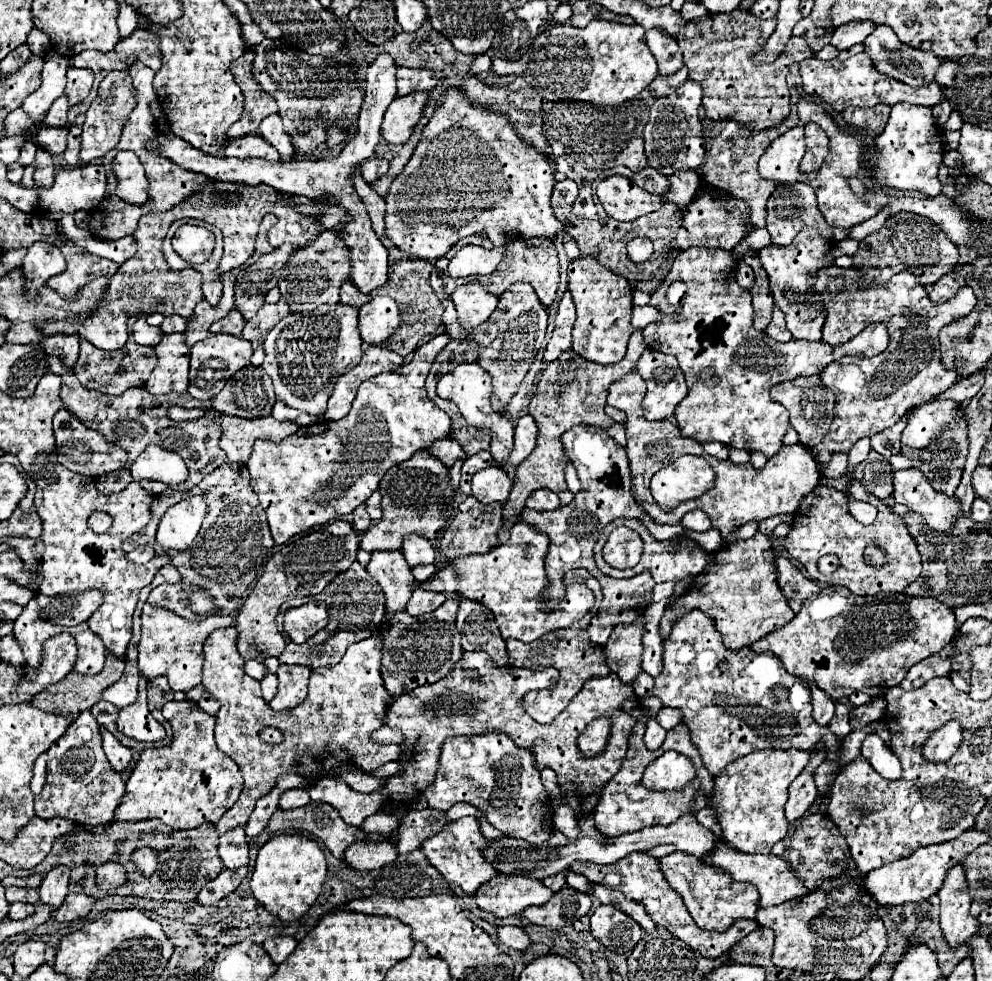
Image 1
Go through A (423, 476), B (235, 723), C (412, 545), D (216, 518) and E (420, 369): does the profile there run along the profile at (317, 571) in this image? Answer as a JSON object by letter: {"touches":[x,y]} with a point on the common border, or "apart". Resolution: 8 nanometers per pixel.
{"A":{"touches":[358,541]},"B":{"touches":[236,645]},"C":"apart","D":{"touches":[251,586]},"E":{"touches":[334,520]}}

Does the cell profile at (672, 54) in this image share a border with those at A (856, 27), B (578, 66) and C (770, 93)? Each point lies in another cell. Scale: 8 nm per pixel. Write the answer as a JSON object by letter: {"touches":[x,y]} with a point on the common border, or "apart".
{"A":"apart","B":{"touches":[651,52]},"C":{"touches":[680,48]}}

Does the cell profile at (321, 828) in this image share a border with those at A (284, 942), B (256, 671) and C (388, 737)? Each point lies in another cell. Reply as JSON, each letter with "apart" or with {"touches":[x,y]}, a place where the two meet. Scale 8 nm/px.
{"A":"apart","B":"apart","C":"apart"}

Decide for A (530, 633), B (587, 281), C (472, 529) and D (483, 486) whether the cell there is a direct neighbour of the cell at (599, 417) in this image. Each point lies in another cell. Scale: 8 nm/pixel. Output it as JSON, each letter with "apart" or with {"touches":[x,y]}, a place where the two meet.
{"A":{"touches":[509,533]},"B":{"touches":[599,362]},"C":{"touches":[500,525]},"D":{"touches":[510,489]}}

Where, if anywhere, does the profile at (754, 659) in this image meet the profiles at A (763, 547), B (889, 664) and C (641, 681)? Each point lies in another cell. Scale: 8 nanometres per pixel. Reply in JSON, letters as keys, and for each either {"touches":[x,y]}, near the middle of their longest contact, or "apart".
{"A":{"touches":[715,625]},"B":{"touches":[780,662]},"C":{"touches":[652,686]}}

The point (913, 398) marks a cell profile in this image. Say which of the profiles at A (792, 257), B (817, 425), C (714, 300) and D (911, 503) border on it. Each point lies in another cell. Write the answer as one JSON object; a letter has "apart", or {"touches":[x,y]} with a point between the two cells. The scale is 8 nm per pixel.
{"A":{"touches":[824,319]},"B":{"touches":[833,409]},"C":{"touches":[852,338]},"D":"apart"}

